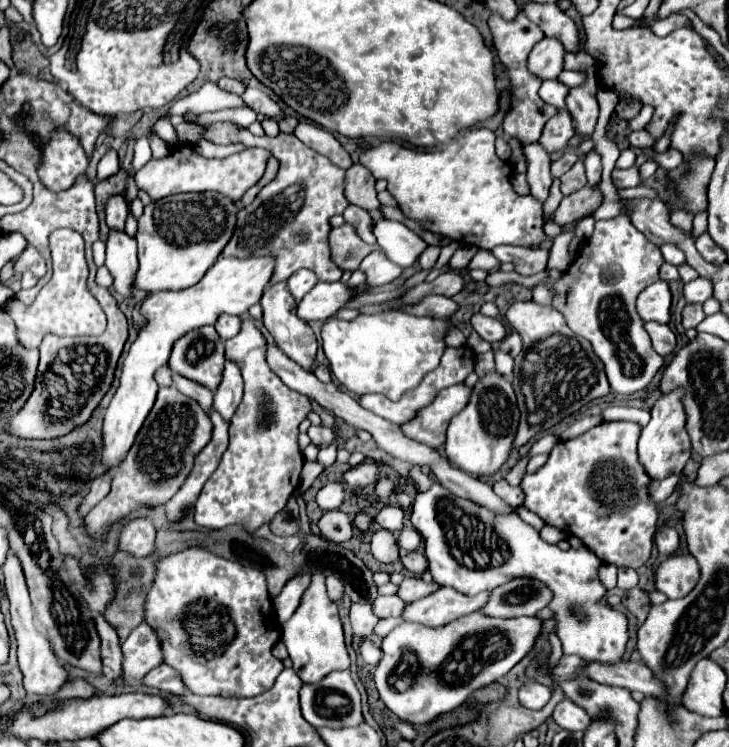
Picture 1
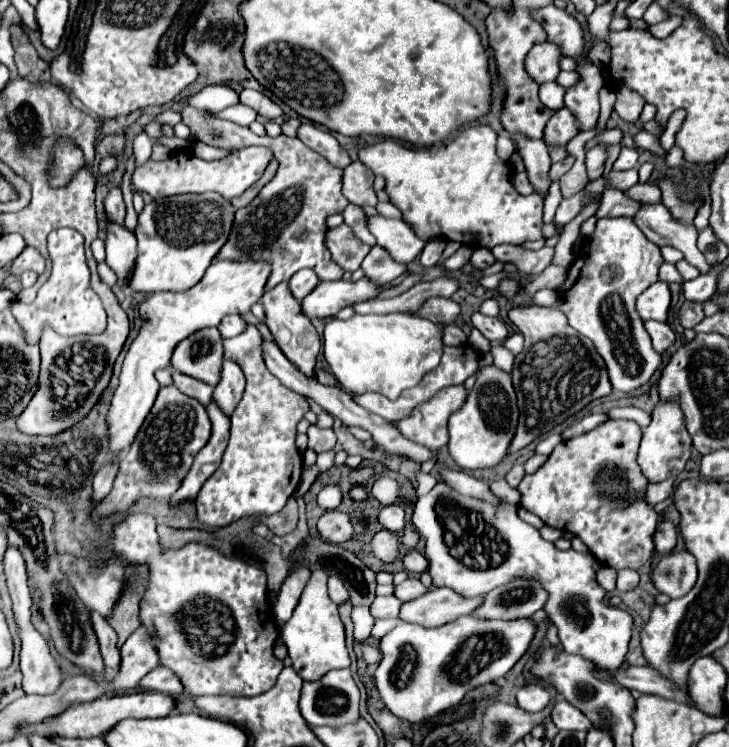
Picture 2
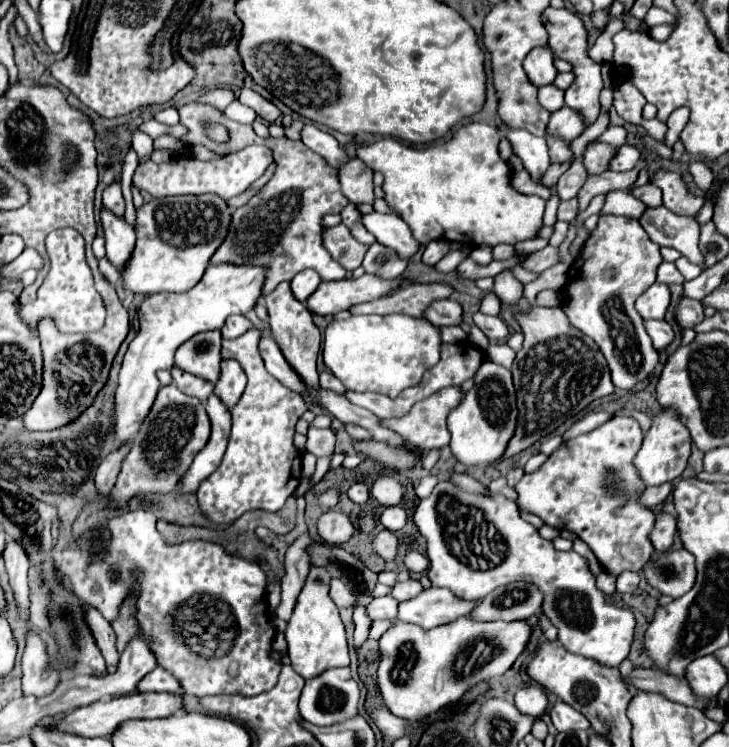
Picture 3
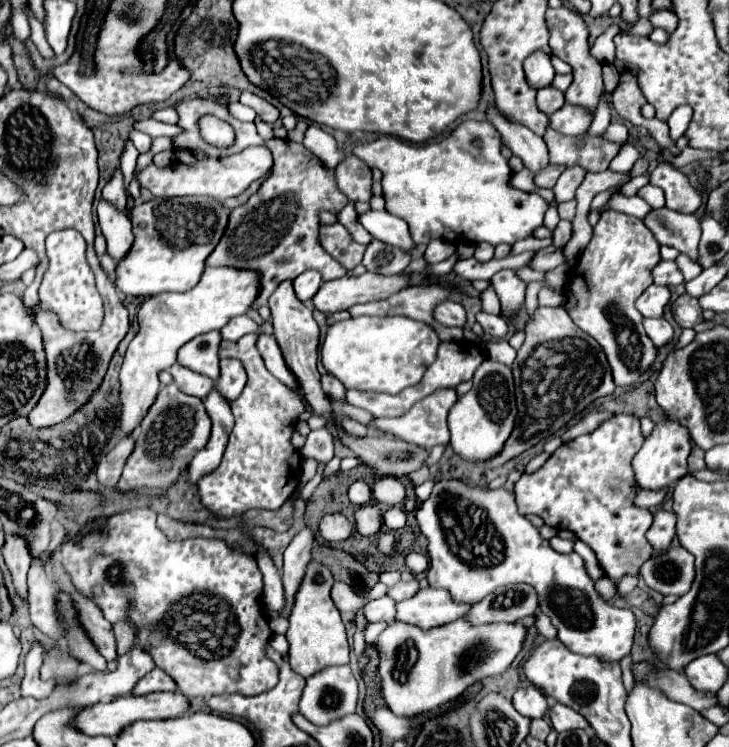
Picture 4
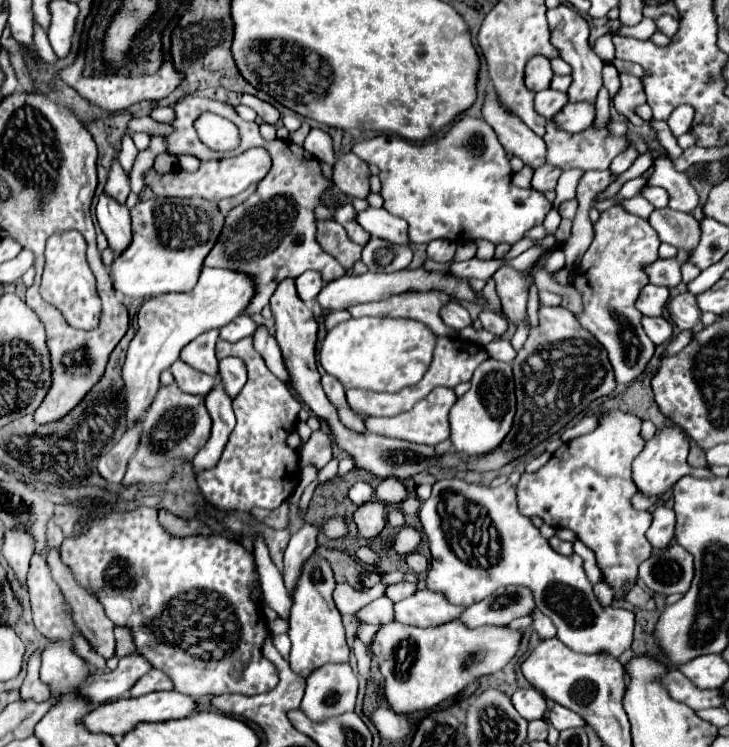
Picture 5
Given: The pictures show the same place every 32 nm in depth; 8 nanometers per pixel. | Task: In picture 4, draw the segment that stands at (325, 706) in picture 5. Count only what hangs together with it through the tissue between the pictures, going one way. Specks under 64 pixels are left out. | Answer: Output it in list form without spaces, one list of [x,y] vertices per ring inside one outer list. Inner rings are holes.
[[[328,666],[316,672],[316,676],[310,676],[306,680],[306,688],[300,700],[300,712],[314,724],[328,724],[340,716],[356,712],[356,700],[358,700],[358,682],[352,676],[350,666]]]

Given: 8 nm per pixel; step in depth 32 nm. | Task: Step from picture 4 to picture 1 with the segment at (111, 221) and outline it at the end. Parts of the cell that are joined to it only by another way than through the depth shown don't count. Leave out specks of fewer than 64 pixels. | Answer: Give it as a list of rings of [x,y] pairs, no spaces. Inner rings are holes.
[[[110,230],[106,242],[106,266],[114,276],[114,288],[122,296],[130,294],[136,276],[136,240],[124,230]]]

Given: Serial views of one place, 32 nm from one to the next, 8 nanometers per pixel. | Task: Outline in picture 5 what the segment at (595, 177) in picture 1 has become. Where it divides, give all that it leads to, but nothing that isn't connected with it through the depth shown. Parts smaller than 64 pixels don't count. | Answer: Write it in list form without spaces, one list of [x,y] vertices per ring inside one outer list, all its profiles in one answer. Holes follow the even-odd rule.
[[[552,120],[546,124],[544,142],[546,142],[546,146],[548,146],[548,152],[546,152],[546,162],[548,162],[548,164],[559,167],[563,171],[578,168],[578,170],[582,170],[582,172],[586,172],[586,170],[608,170],[610,162],[612,162],[620,152],[624,152],[628,146],[634,144],[628,136],[612,136],[610,130],[608,130],[608,124],[606,124],[604,128],[590,126],[590,128],[586,128],[584,132],[568,134],[568,132],[562,132],[560,126],[554,124]]]

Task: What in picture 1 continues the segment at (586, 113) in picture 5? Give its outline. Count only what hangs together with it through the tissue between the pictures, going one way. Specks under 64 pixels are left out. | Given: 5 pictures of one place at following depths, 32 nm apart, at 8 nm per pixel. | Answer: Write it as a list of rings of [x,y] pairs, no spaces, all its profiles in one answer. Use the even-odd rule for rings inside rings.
[[[562,108],[554,118],[550,118],[544,126],[544,132],[540,136],[540,144],[550,152],[558,152],[558,150],[564,150],[568,140],[576,134],[576,128],[574,128],[574,120],[572,116]]]

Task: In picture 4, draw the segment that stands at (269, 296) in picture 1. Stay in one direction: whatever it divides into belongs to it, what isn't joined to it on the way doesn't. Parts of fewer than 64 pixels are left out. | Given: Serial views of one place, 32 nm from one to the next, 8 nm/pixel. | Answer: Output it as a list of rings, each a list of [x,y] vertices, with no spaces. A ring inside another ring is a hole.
[[[284,280],[274,294],[268,300],[268,306],[272,310],[272,324],[274,324],[274,338],[280,344],[280,350],[284,354],[284,360],[290,368],[290,372],[296,376],[296,384],[298,384],[298,392],[302,394],[302,398],[310,404],[310,408],[320,414],[326,416],[330,420],[336,420],[336,414],[330,408],[330,402],[326,400],[326,394],[320,386],[320,372],[316,370],[316,360],[318,360],[318,324],[312,318],[312,308],[308,308],[304,302],[296,300],[294,288],[292,288],[292,280]]]

